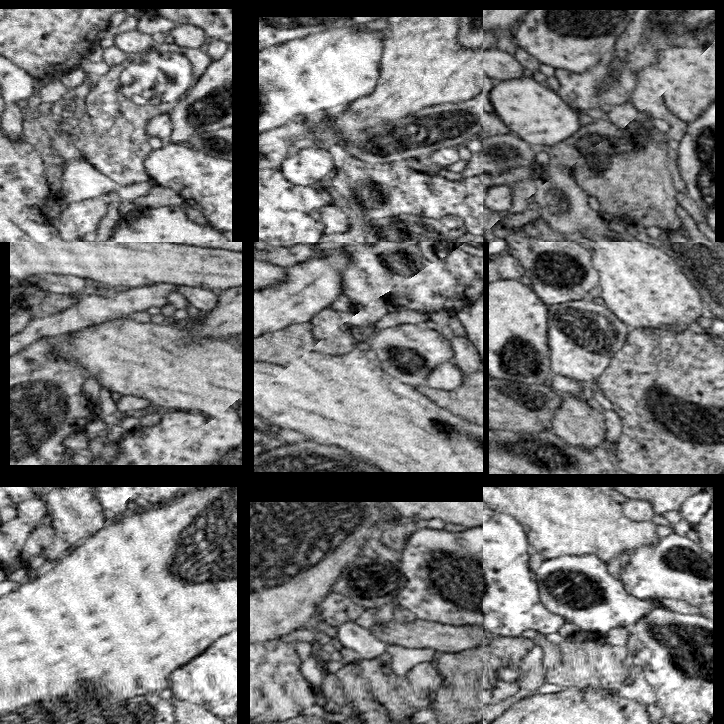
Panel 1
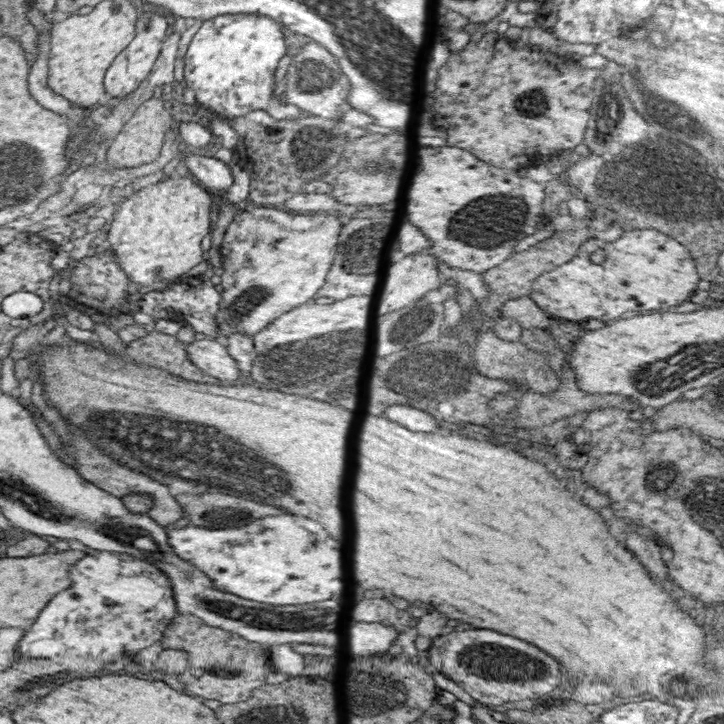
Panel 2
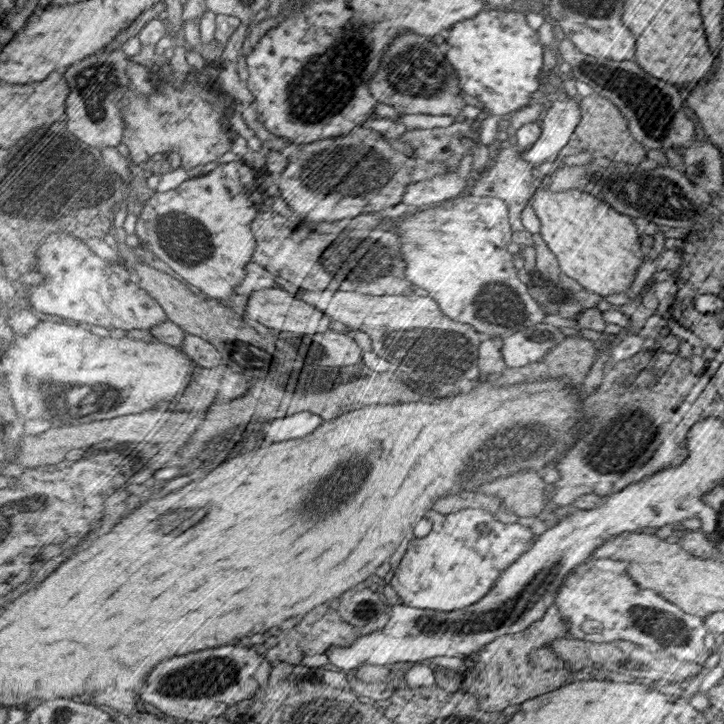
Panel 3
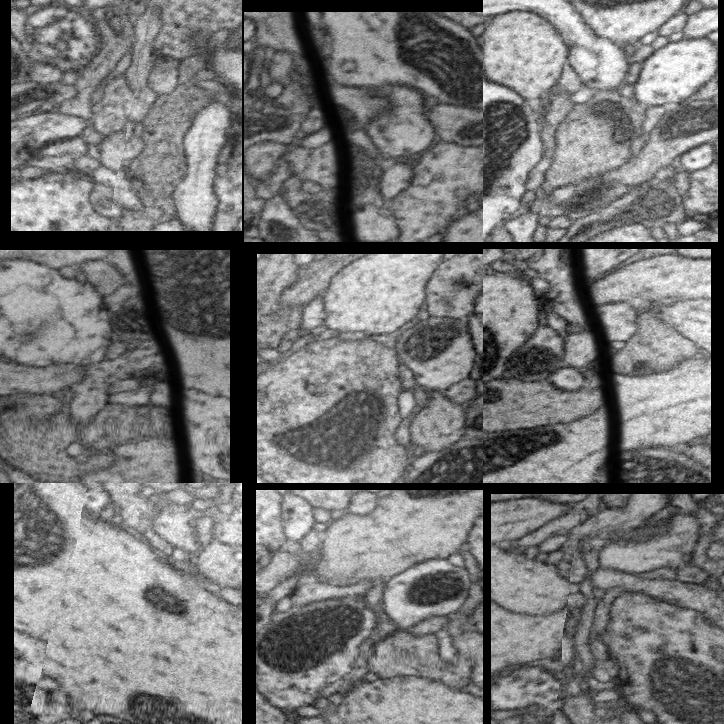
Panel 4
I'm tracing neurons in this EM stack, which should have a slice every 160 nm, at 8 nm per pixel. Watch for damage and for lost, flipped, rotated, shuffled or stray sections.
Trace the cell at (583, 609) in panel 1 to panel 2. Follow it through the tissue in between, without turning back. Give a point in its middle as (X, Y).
(9, 464)

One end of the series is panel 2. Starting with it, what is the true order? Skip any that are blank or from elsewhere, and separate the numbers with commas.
2, 3, 4, 1

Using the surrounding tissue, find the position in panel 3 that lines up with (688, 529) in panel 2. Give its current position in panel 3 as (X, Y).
(13, 550)

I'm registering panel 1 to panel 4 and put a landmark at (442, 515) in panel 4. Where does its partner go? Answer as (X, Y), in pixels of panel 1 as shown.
(551, 520)

